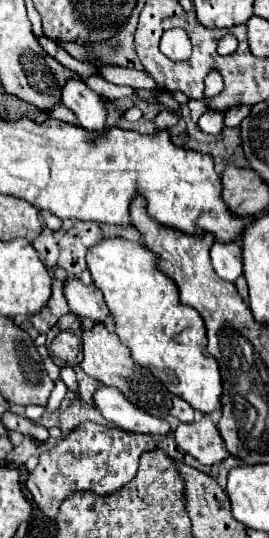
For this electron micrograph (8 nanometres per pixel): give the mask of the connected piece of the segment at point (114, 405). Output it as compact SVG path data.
M101 385L95 393L95 407L103 413L107 421L113 425L131 431L131 433L147 433L147 435L165 435L171 431L171 425L165 419L153 417L133 403L129 403L119 389Z

